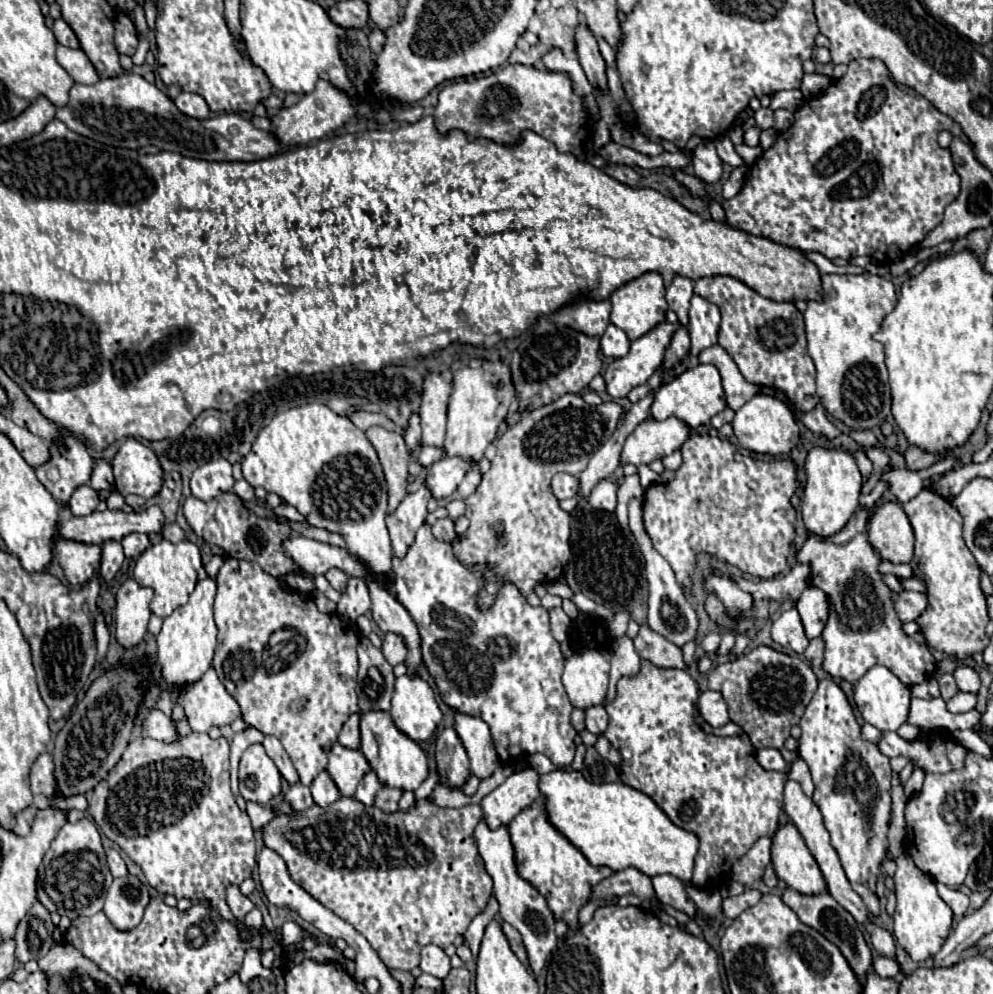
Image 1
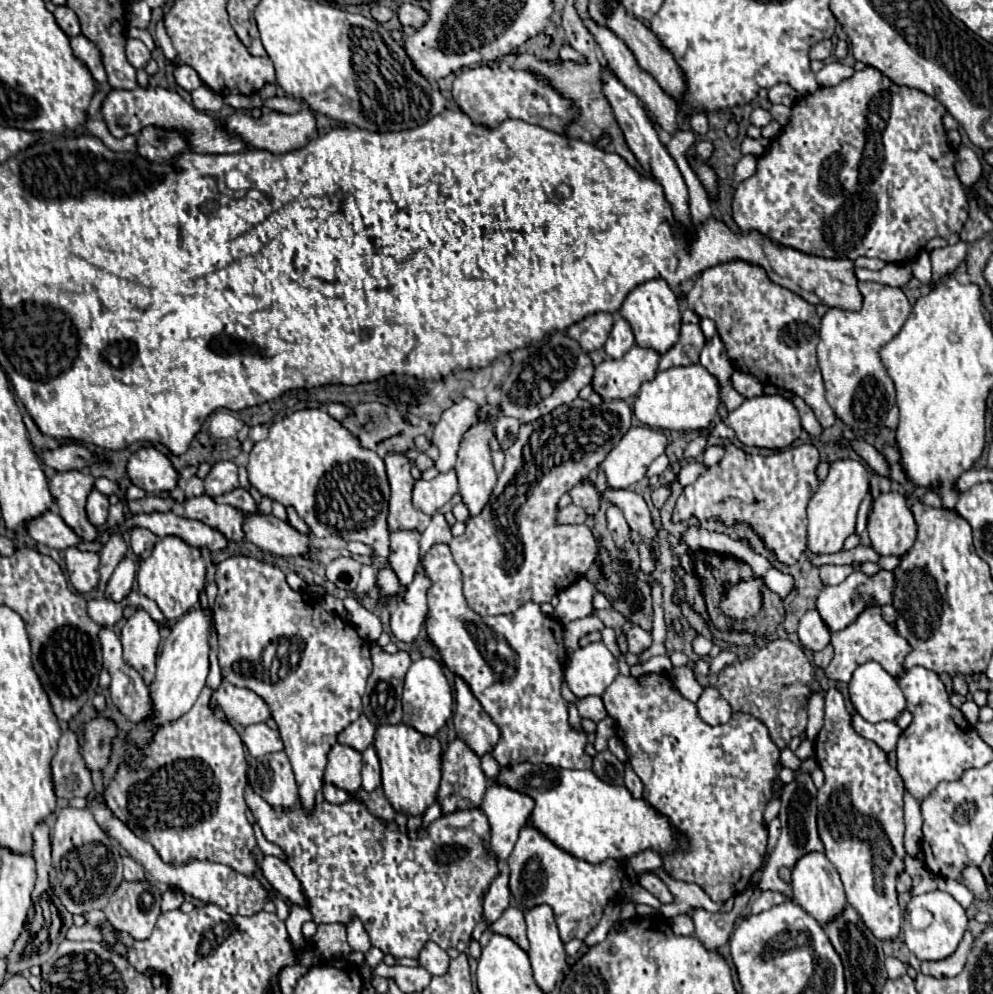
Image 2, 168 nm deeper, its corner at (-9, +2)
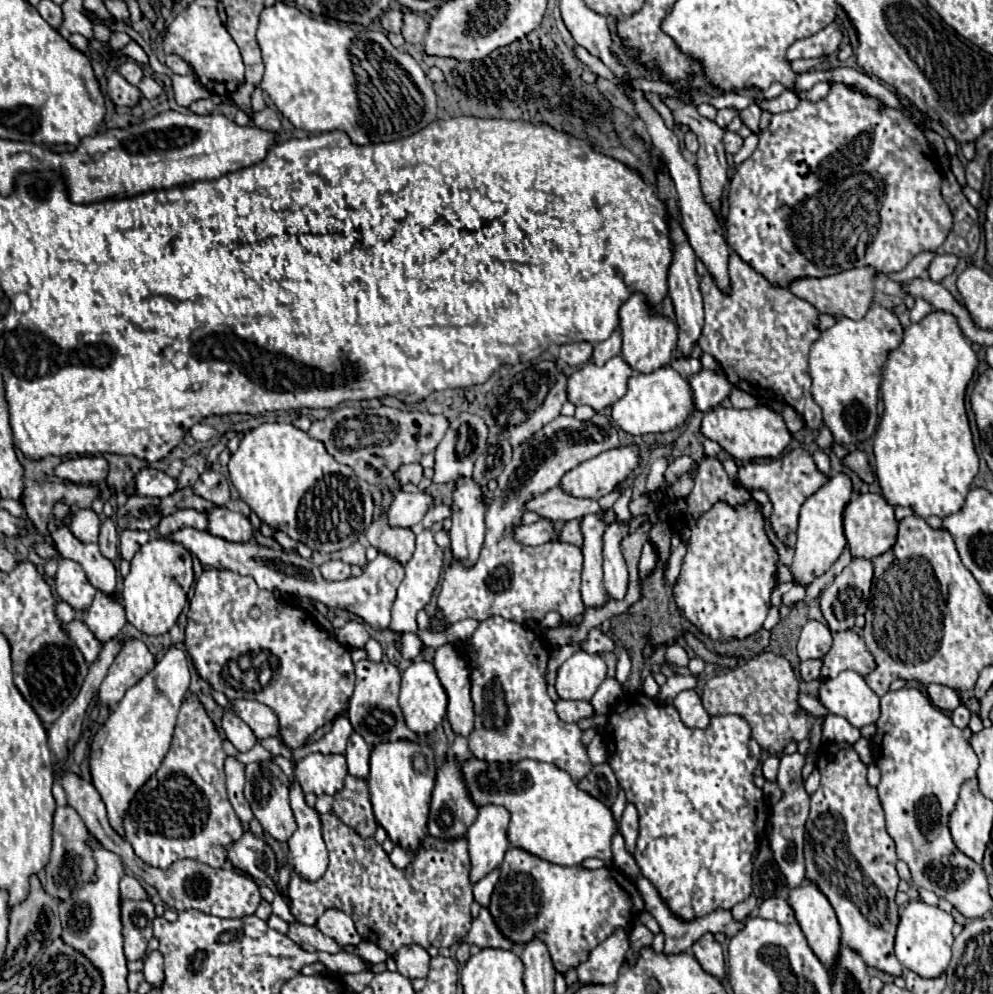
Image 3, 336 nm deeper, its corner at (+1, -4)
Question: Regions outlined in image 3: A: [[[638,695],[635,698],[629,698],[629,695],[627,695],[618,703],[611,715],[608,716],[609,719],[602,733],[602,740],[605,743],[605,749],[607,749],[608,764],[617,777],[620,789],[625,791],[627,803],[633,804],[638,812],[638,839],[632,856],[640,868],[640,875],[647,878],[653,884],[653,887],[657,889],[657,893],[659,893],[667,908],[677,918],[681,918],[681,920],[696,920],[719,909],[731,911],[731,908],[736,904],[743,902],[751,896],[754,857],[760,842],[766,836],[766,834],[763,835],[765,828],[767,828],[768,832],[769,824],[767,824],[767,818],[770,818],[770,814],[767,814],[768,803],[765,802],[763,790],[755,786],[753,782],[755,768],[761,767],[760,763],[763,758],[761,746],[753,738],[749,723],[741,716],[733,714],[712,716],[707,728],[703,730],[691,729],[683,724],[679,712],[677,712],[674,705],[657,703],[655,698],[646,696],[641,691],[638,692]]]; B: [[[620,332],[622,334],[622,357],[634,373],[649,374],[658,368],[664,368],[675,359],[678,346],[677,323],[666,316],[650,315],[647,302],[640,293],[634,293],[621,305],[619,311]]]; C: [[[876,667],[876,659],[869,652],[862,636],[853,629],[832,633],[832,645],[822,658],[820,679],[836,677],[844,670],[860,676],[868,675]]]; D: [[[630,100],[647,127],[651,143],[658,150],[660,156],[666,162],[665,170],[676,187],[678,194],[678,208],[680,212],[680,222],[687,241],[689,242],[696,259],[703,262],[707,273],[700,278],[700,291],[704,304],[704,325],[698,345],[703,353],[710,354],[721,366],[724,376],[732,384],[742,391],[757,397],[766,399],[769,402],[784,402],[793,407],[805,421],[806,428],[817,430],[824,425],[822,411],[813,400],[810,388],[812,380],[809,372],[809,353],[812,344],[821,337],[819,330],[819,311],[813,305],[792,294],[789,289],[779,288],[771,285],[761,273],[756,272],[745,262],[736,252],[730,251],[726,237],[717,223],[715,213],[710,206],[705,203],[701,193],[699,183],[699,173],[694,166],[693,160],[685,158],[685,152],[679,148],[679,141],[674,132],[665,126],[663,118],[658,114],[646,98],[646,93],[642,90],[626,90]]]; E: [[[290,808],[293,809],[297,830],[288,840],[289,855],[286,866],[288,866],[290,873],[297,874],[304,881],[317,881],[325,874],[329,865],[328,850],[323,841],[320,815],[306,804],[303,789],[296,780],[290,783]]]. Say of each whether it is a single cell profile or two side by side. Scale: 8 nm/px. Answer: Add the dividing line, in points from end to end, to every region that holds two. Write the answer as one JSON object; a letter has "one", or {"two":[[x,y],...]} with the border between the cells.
{"A":"one","B":"one","C":"one","D":{"two":[[730,251],[727,259],[730,284],[728,293],[722,292],[707,272]]},"E":"one"}

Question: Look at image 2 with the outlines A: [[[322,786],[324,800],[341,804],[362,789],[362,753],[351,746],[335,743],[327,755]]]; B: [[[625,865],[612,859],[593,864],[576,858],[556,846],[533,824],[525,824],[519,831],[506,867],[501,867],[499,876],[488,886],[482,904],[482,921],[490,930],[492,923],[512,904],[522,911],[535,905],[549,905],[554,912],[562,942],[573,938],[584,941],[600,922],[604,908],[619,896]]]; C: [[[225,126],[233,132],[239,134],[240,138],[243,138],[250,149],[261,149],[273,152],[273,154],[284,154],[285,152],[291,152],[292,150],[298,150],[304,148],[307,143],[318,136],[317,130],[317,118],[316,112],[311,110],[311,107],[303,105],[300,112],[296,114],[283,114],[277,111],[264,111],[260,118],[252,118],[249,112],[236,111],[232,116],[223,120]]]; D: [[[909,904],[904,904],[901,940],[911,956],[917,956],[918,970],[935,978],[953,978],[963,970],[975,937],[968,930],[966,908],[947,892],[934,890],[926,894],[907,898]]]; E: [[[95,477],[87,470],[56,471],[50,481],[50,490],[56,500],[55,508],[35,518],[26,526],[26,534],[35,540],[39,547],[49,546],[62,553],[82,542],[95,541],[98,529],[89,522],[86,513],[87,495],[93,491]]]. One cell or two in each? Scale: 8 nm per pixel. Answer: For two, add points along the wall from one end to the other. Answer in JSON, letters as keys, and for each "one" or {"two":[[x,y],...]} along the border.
{"A":{"two":[[324,783],[329,781],[352,795]]},"B":{"two":[[506,867],[509,872],[508,888],[513,903]]},"C":"one","D":{"two":[[966,928],[957,946],[949,955],[941,959],[920,960],[918,962]]},"E":{"two":[[55,507],[60,517],[86,540]]}}

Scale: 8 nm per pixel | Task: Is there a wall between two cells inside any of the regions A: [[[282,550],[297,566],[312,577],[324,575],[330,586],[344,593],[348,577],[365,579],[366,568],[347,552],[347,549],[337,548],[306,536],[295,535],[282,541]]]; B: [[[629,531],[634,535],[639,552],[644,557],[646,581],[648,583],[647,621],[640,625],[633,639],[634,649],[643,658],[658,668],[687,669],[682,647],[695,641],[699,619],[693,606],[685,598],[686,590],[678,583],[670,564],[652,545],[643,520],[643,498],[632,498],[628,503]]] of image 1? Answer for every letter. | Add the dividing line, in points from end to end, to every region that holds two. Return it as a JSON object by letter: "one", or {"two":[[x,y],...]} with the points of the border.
{"A":{"two":[[323,574],[330,567],[338,567],[348,576]]},"B":{"two":[[646,621],[652,629],[681,648]]}}

